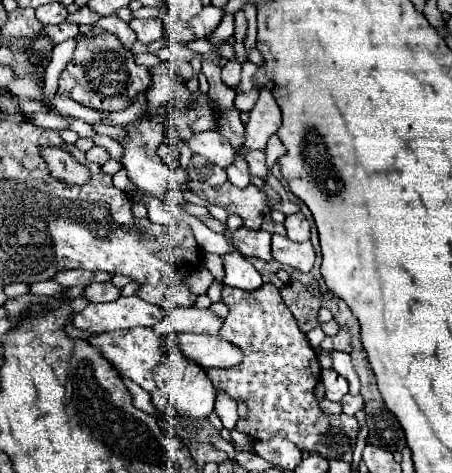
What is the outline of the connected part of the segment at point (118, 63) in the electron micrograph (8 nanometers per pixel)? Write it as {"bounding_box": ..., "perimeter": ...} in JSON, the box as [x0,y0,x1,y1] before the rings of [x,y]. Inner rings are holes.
{"bounding_box":[60,32,150,112],"perimeter":[[[100,32],[92,38],[80,36],[76,40],[74,58],[60,74],[60,92],[72,96],[72,100],[106,112],[106,94],[140,94],[148,88],[150,76],[148,68],[138,66],[134,62],[132,52],[118,40],[118,36],[110,32]],[[90,76],[90,80],[88,80]]]}

